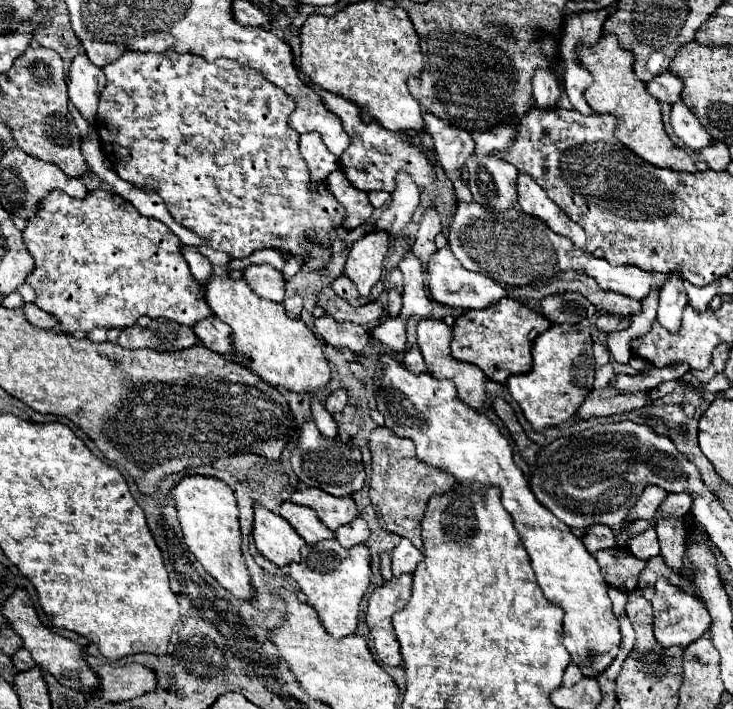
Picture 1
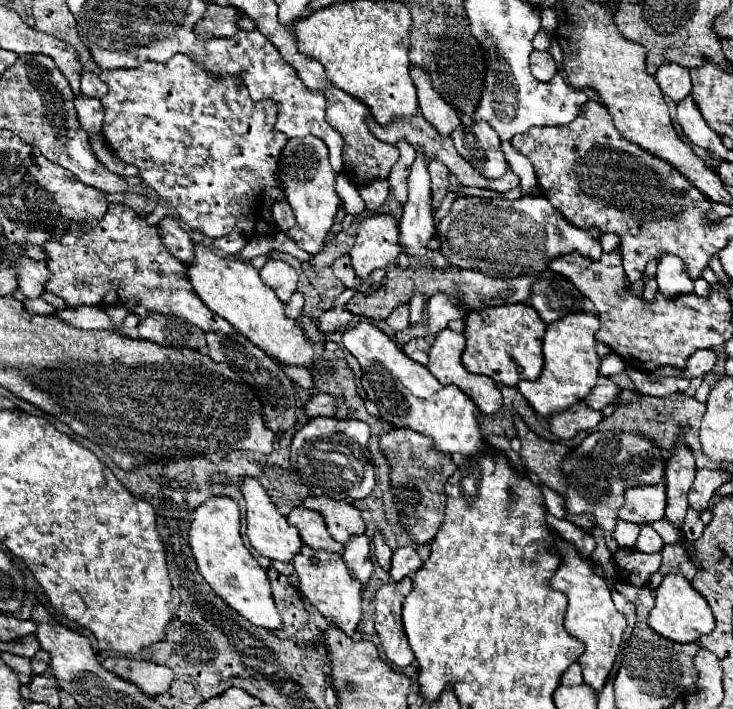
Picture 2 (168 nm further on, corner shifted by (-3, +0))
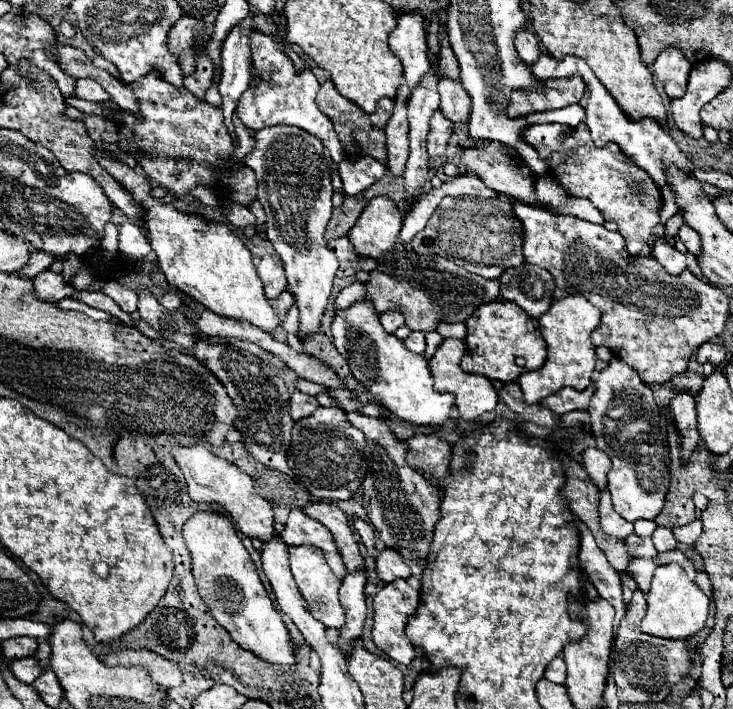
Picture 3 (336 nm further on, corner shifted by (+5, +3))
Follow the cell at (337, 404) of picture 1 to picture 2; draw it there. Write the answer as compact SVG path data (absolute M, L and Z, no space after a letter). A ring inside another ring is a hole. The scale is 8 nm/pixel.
M316 393L316 395L310 395L310 399L306 401L304 413L308 419L312 419L312 417L334 417L338 403L342 403L342 399L336 399L336 397L326 395L326 393Z

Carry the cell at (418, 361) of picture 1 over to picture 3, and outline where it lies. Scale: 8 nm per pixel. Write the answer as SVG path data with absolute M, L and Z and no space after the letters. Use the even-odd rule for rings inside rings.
M412 332L406 340L404 340L404 346L414 352L414 354L424 354L424 348L426 348L426 342L424 342L424 332Z

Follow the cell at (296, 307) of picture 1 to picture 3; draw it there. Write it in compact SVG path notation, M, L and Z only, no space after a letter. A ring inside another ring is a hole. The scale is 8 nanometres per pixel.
M284 290L284 292L274 300L274 306L276 306L278 312L288 312L288 310L292 308L292 304L294 304L294 296L292 296L288 290Z

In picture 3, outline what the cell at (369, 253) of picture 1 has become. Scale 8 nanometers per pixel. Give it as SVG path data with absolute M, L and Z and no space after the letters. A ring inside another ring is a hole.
M378 196L366 204L354 228L348 232L348 240L360 258L376 260L396 244L400 228L402 214L396 204L386 196Z

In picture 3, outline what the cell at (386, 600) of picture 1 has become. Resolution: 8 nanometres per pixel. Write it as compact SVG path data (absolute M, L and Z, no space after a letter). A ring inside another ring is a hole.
M394 580L390 584L384 584L382 590L378 590L378 594L374 596L374 626L372 626L372 640L374 644L392 660L400 662L400 664L410 664L414 658L414 646L410 644L410 640L404 634L404 626L408 616L412 616L418 608L418 600L420 594L418 590L414 590L406 580Z

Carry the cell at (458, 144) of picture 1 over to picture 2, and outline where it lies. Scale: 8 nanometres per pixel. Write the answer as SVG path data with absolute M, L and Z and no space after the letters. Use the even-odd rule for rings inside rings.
M410 67L410 77L418 89L418 105L424 119L428 119L442 135L450 135L450 131L460 125L456 111L434 89L432 77L424 69Z

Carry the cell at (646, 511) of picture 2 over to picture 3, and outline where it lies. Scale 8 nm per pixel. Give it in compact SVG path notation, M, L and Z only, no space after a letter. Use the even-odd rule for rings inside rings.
M612 358L596 378L596 392L588 410L596 446L608 452L612 460L608 488L614 510L628 522L638 518L654 520L664 506L670 484L670 448L666 420L654 404L652 390L640 380L636 370L620 358Z

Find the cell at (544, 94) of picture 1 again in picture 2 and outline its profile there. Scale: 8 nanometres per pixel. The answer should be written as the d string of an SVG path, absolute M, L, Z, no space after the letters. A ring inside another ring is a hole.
M532 51L530 67L532 67L532 75L540 81L550 81L556 75L556 61L552 59L550 53L544 51Z

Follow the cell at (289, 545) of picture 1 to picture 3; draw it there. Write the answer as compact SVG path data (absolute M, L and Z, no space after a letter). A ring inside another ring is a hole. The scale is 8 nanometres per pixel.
M174 446L172 454L180 470L184 472L188 494L194 502L220 502L220 506L228 510L228 514L236 520L238 528L242 530L242 534L248 538L258 538L260 542L268 542L276 536L272 504L256 492L254 480L246 472L228 464L226 460L220 460L202 446L192 446L192 448Z

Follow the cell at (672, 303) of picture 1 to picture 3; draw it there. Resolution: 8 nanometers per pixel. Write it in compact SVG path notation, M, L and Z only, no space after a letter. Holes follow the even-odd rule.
M656 242L652 254L654 254L654 258L666 268L666 272L672 274L672 276L678 276L678 274L684 272L684 268L686 268L686 256L684 256L682 252L678 252L678 250L676 250L674 246L670 246L670 244Z

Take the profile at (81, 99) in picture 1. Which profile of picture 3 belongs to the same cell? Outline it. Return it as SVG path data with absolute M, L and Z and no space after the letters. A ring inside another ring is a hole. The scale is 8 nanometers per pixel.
M76 80L76 96L90 102L110 100L108 92L96 80Z

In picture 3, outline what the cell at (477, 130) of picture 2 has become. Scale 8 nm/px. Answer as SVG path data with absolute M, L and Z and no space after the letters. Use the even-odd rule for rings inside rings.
M442 78L438 82L438 92L440 92L440 110L446 116L446 120L452 122L454 130L466 128L466 122L470 118L470 98L462 84Z

